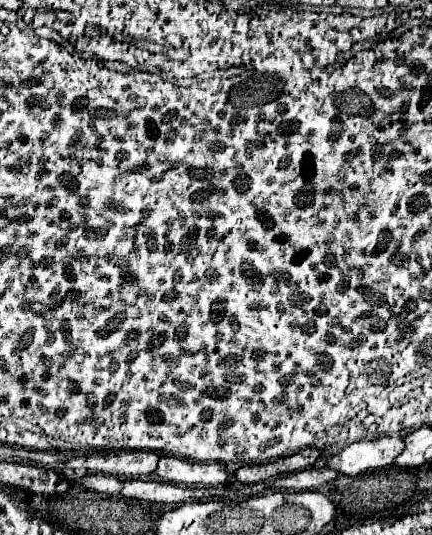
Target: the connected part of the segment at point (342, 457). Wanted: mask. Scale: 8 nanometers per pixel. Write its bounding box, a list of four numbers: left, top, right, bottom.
[328,435,404,475]

